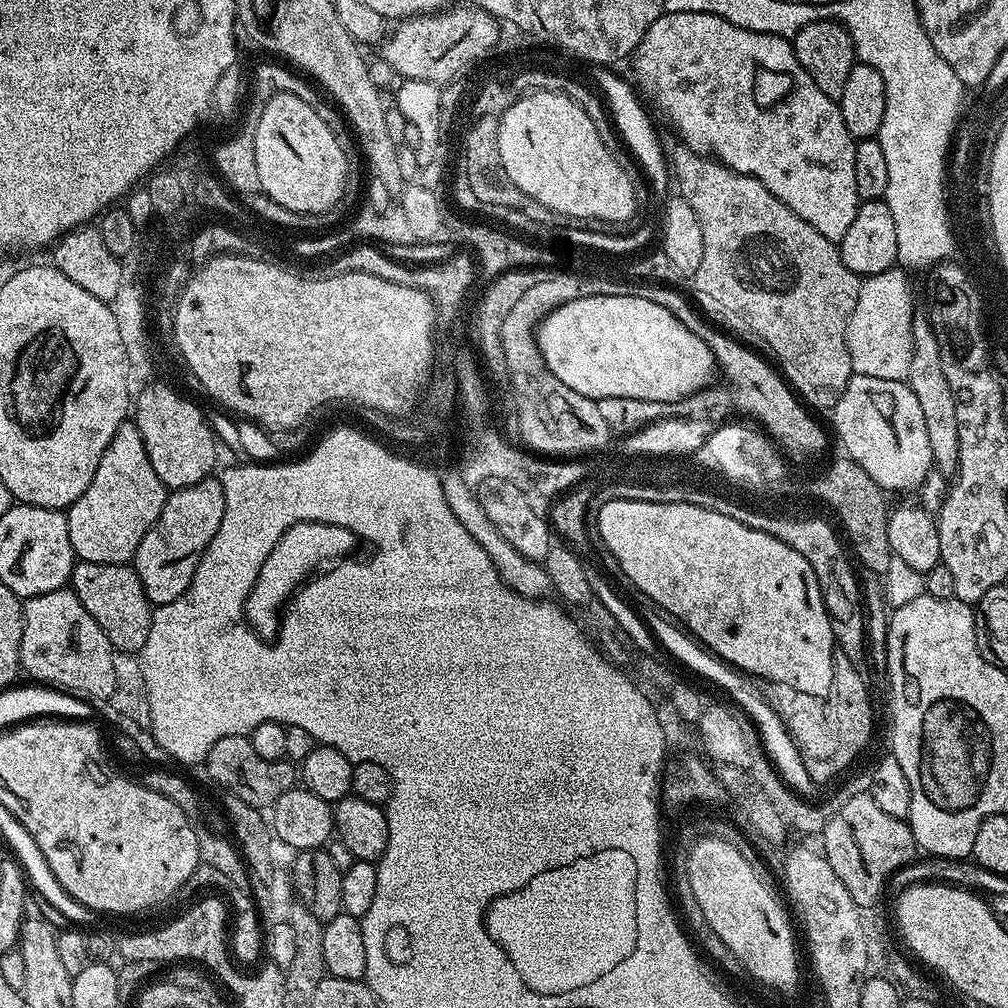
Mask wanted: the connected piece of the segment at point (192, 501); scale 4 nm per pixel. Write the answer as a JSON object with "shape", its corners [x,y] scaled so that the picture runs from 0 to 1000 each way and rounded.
{"shape":[[[207,474],[192,482],[168,487],[164,491],[161,510],[157,510],[153,522],[149,522],[141,538],[137,538],[137,546],[133,553],[133,563],[141,577],[141,585],[145,585],[145,593],[150,599],[158,601],[173,597],[188,581],[192,565],[196,565],[196,558],[204,542],[208,542],[208,534],[212,534],[212,530],[216,530],[216,522],[220,522],[220,510],[224,510],[224,490],[217,475]]]}

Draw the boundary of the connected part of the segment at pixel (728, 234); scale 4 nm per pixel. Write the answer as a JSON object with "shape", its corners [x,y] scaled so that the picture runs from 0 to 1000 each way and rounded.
{"shape":[[[678,145],[672,148],[665,155],[669,183],[675,186],[673,192],[688,208],[692,224],[696,224],[696,261],[685,275],[687,290],[694,301],[693,309],[707,322],[731,334],[747,333],[755,337],[766,348],[765,356],[799,402],[807,406],[828,405],[847,372],[839,343],[839,323],[843,312],[847,312],[847,300],[851,300],[854,275],[848,274],[839,260],[835,260],[832,245],[826,239],[815,236],[804,220],[796,220],[780,200],[772,200],[752,177],[732,173],[705,154]]]}

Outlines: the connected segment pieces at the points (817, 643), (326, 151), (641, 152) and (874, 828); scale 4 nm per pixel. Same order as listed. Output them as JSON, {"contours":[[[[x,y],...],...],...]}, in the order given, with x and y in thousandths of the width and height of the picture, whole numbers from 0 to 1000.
{"contours":[[[[605,496],[596,499],[591,504],[591,508],[591,521],[595,527],[597,538],[603,543],[605,550],[609,550],[609,554],[613,558],[615,565],[621,569],[621,573],[625,573],[625,577],[629,577],[629,581],[633,581],[638,594],[648,595],[657,605],[664,606],[708,651],[713,652],[718,658],[743,672],[753,673],[752,671],[755,671],[758,675],[764,675],[763,677],[767,680],[787,682],[789,685],[798,686],[811,692],[816,692],[817,689],[820,691],[824,688],[830,653],[827,644],[830,642],[830,637],[825,631],[825,618],[821,612],[819,601],[815,597],[815,585],[812,581],[812,573],[809,572],[804,558],[800,558],[800,554],[796,554],[796,550],[792,550],[792,546],[785,545],[780,538],[774,537],[772,533],[766,533],[756,526],[745,524],[738,520],[738,517],[729,517],[726,511],[720,507],[697,504],[692,501],[655,500],[653,497]]],[[[274,91],[266,98],[262,106],[257,108],[254,119],[254,131],[249,132],[250,152],[254,158],[254,177],[258,180],[258,190],[266,194],[276,204],[299,212],[316,210],[321,212],[332,207],[333,201],[341,198],[343,185],[343,153],[339,145],[335,145],[335,137],[323,125],[319,117],[300,97],[287,91]]],[[[597,65],[593,69],[593,81],[590,86],[605,112],[606,121],[611,131],[614,132],[619,147],[623,149],[626,158],[631,163],[633,161],[639,166],[639,175],[643,178],[648,192],[662,195],[664,193],[663,183],[665,187],[665,163],[661,158],[661,151],[659,155],[659,147],[655,144],[654,137],[651,136],[651,127],[647,124],[642,109],[635,104],[636,96],[633,94],[632,88],[626,82],[623,84],[617,76],[610,75],[607,71],[610,70],[606,66]]],[[[861,786],[841,790],[838,795],[821,813],[815,826],[815,844],[835,879],[843,883],[843,891],[847,891],[850,901],[860,903],[876,887],[877,876],[911,849],[909,832],[900,813],[883,812]]]]}

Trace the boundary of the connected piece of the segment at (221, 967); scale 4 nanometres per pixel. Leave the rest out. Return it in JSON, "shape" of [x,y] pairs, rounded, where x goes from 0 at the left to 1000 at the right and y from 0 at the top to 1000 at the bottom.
{"shape":[[[211,890],[200,892],[175,913],[167,915],[159,921],[135,925],[123,931],[121,929],[116,936],[118,949],[125,954],[135,951],[151,951],[158,956],[171,954],[175,950],[191,951],[208,960],[217,975],[226,972],[224,954],[231,953],[231,949],[220,938],[220,921],[216,919],[216,917],[220,917],[220,908],[226,904],[226,901],[219,890]]]}

